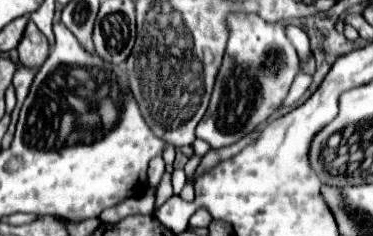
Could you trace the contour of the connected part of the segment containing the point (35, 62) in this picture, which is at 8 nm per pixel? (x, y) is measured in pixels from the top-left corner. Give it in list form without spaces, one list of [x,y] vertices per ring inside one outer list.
[[[29,22],[25,28],[25,34],[17,46],[19,50],[19,62],[27,68],[39,68],[47,60],[49,54],[49,42],[47,38],[39,32],[39,28]]]

